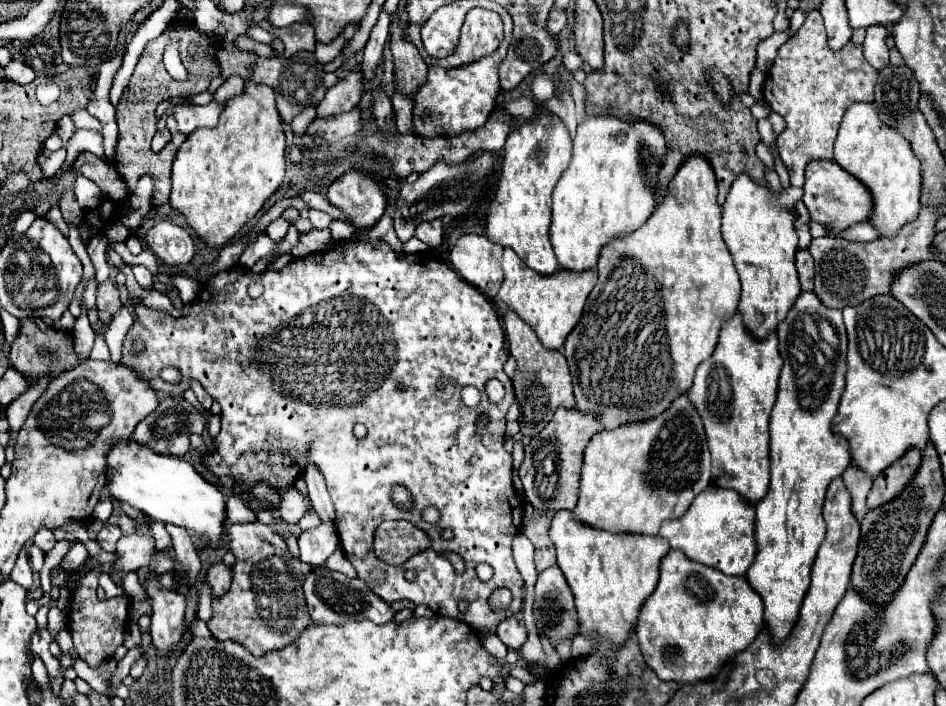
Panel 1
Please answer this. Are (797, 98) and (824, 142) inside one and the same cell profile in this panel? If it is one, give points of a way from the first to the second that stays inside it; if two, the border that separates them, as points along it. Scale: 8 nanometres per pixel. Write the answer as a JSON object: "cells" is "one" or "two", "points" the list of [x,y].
{"cells":"one","points":[[818,118]]}

